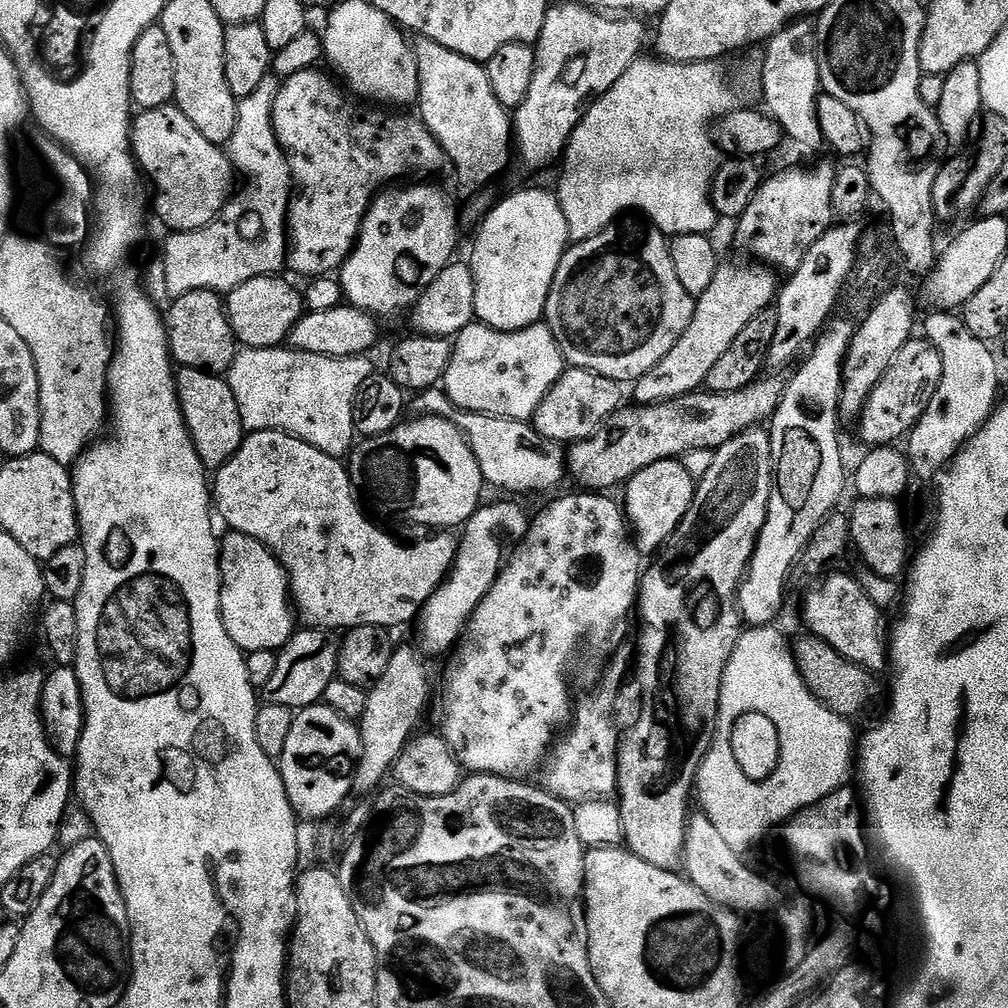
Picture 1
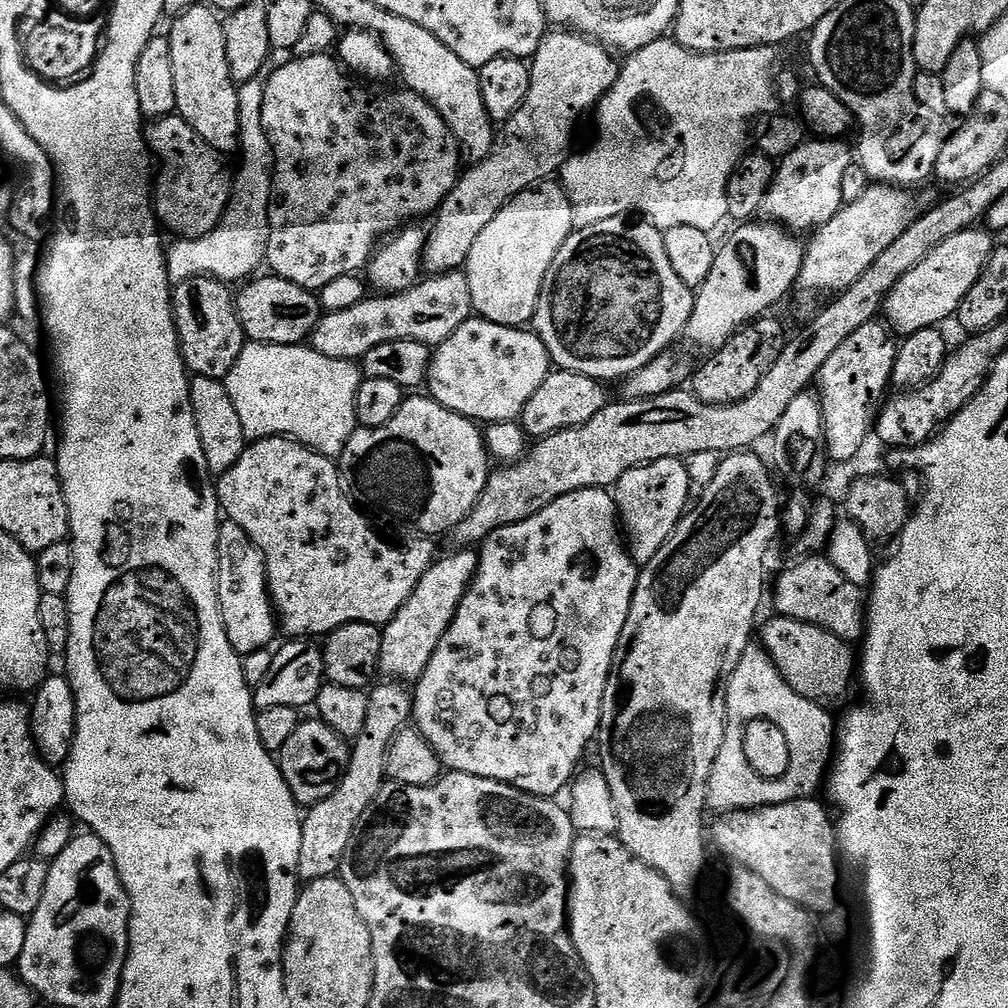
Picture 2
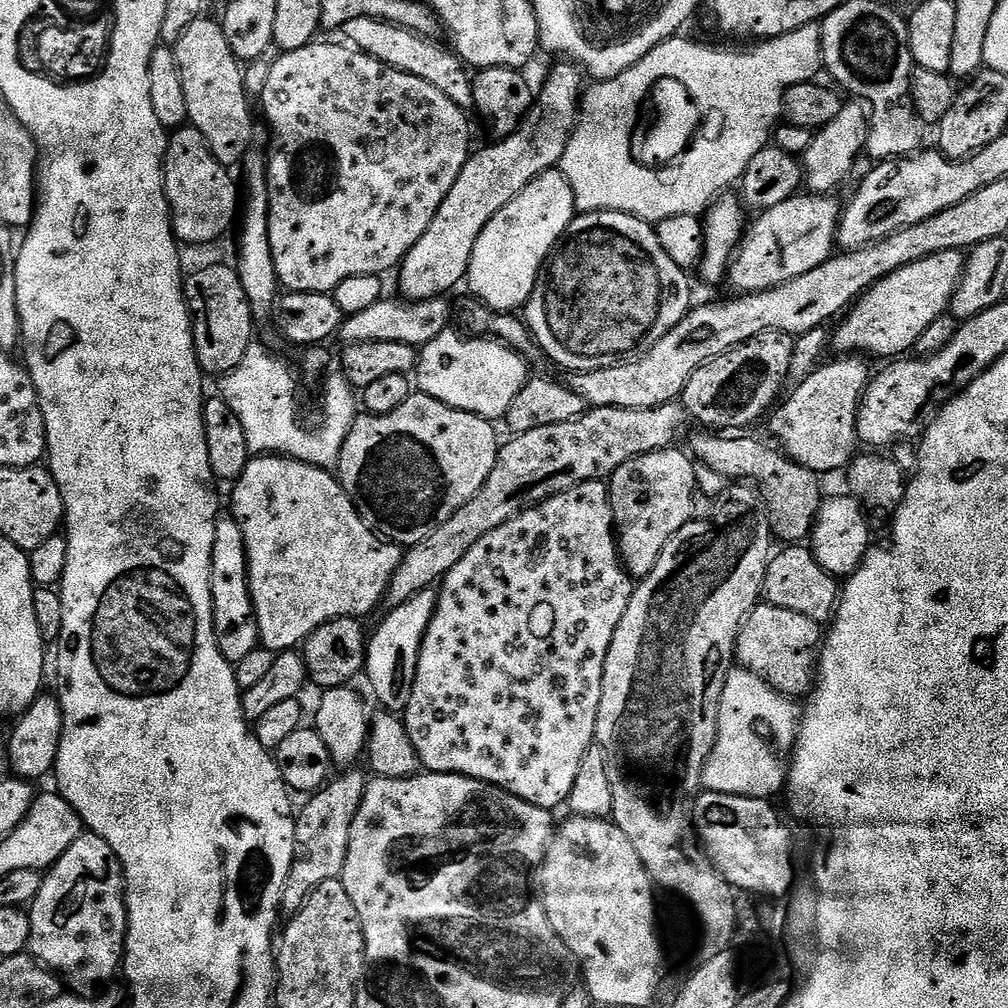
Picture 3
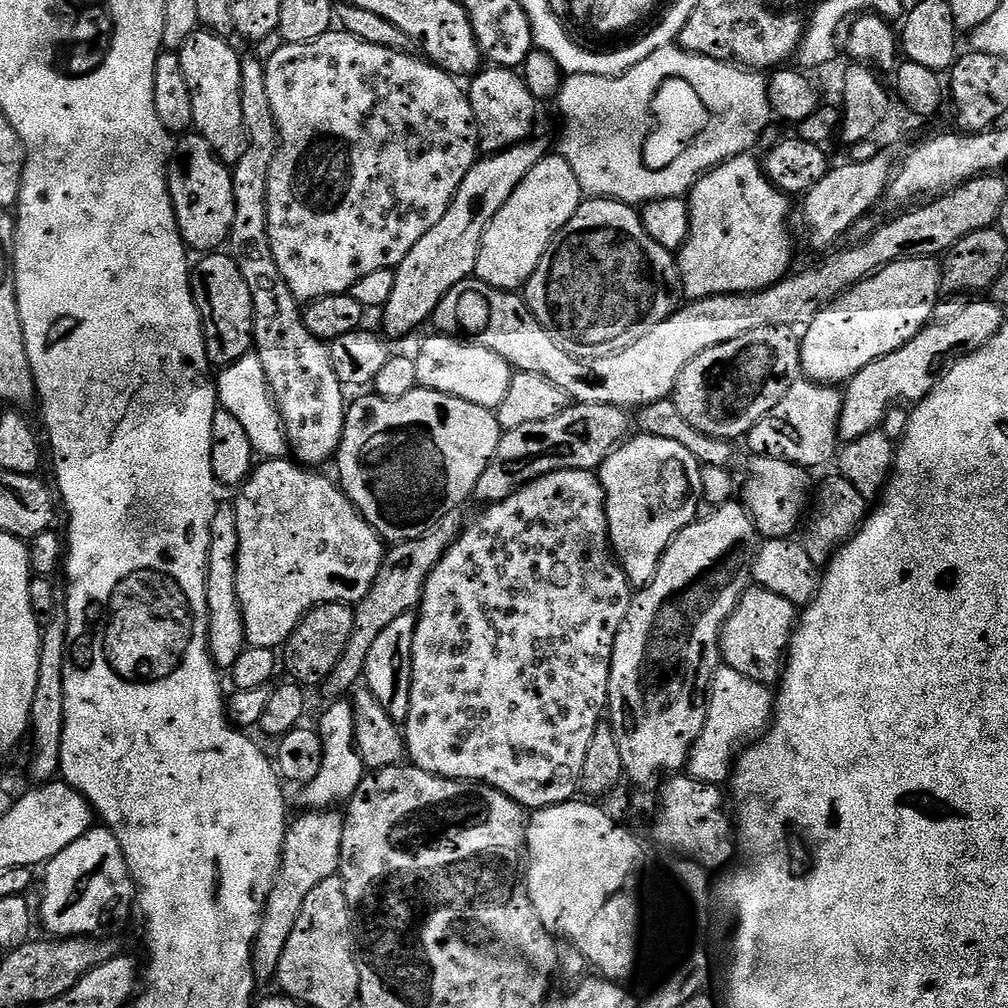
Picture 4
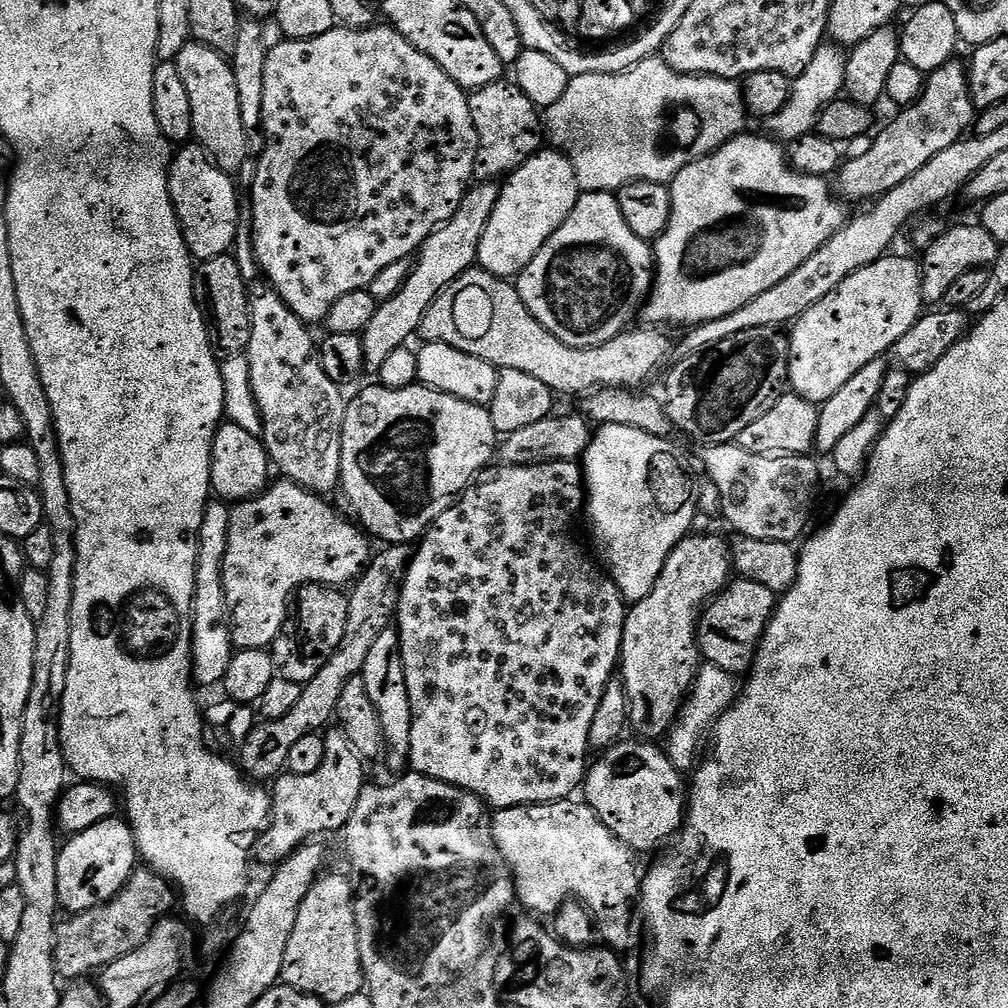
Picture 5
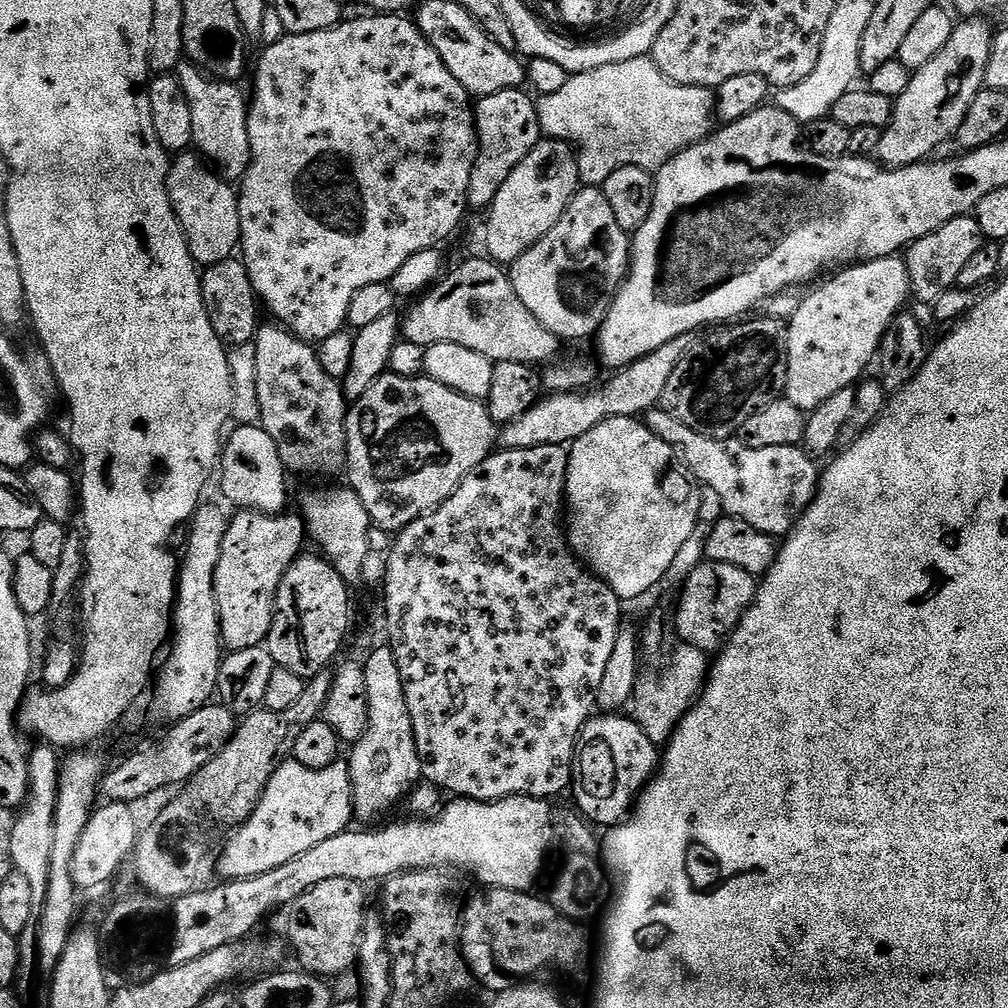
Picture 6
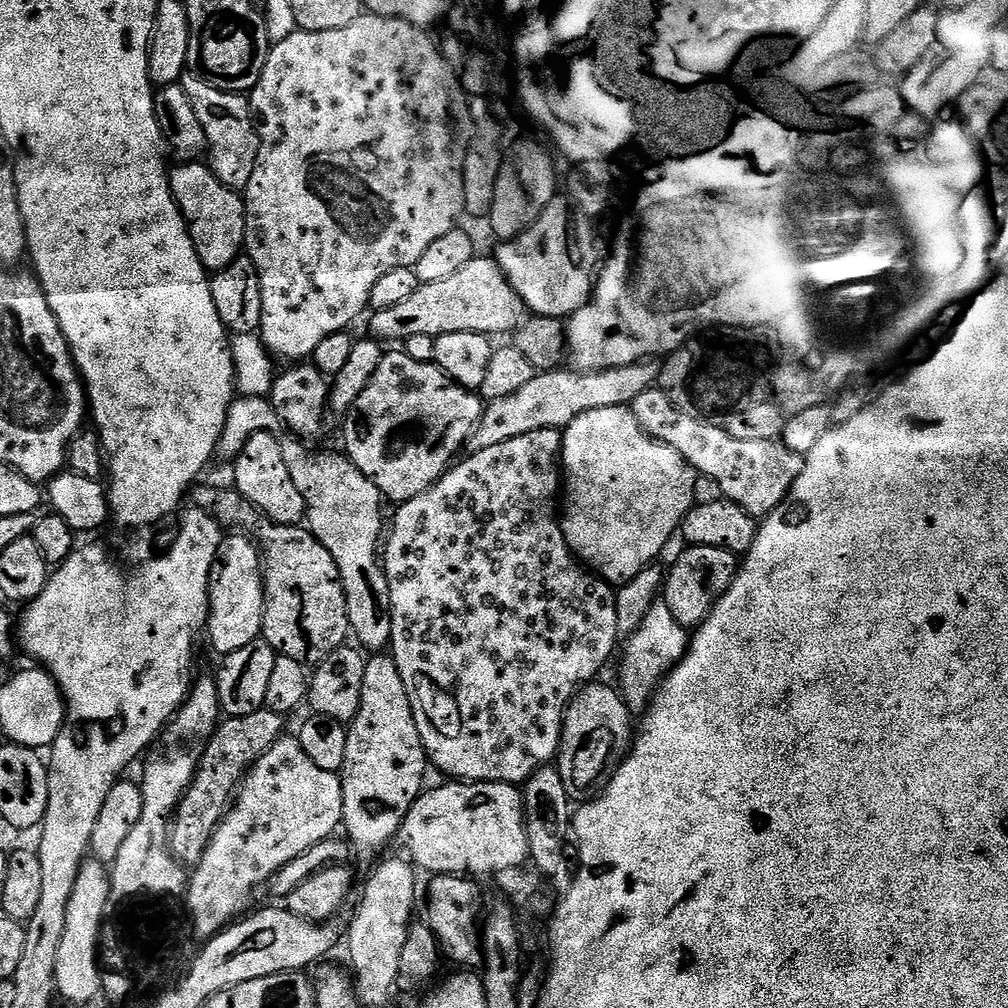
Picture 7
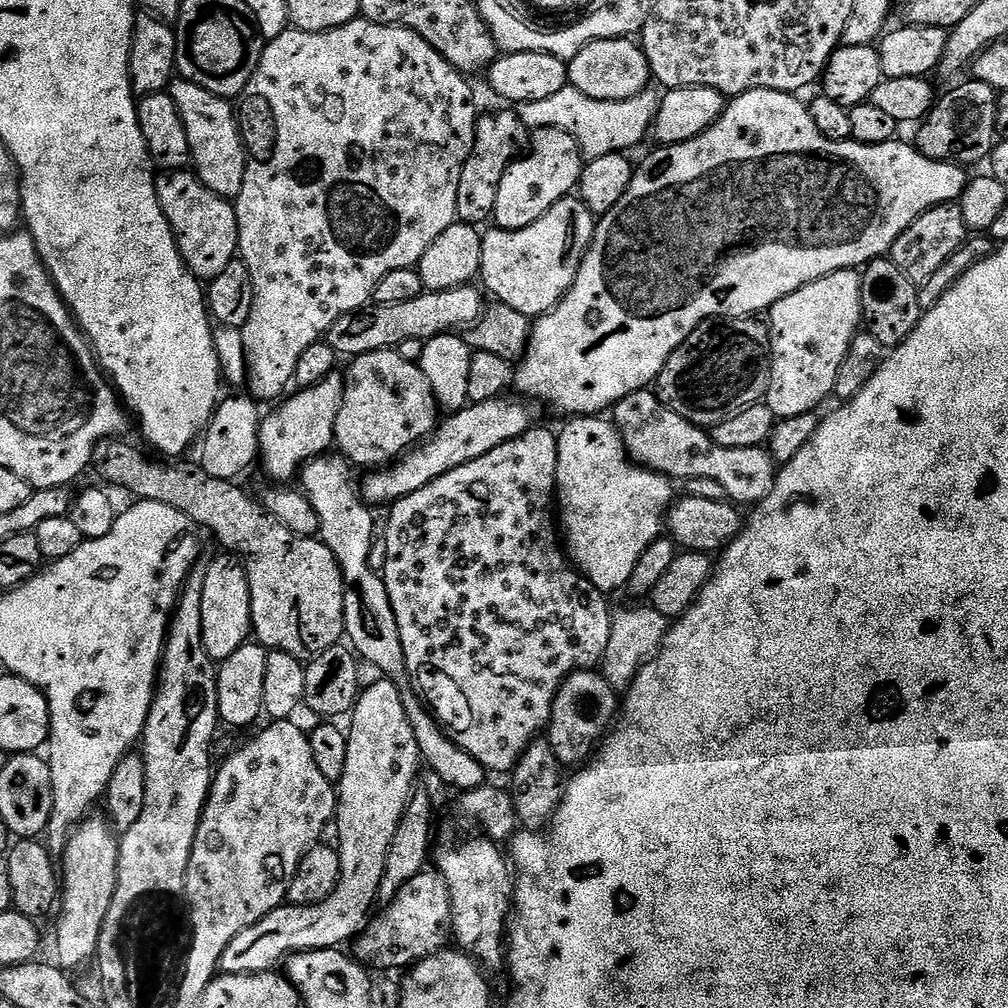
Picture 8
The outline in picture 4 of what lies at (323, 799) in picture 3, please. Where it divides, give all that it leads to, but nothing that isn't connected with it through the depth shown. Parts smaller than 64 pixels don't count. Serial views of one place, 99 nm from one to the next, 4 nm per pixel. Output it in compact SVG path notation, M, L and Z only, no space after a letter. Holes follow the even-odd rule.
M312 810L304 815L306 816L300 816L297 820L295 817L284 834L280 873L270 892L256 945L252 948L252 967L260 982L271 981L275 977L282 962L282 950L286 950L286 942L290 942L294 922L298 922L298 914L302 914L302 905L306 903L310 890L314 890L318 882L326 882L326 878L335 876L340 871L343 815L336 810Z

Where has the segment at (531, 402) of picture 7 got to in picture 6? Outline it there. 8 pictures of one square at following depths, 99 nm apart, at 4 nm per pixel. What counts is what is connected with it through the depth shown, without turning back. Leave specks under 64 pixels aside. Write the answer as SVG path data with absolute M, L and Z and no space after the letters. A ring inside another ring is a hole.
M697 333L682 334L674 338L674 342L666 342L666 346L658 346L650 354L638 358L627 368L621 368L615 373L613 380L604 384L601 392L585 390L575 392L557 392L545 395L536 401L534 407L526 410L516 420L503 425L498 432L498 444L501 449L533 448L547 444L571 445L572 441L582 438L594 426L610 418L643 417L659 405L662 394L666 390L666 382L670 382L670 374L678 367L678 362L686 358L698 339Z

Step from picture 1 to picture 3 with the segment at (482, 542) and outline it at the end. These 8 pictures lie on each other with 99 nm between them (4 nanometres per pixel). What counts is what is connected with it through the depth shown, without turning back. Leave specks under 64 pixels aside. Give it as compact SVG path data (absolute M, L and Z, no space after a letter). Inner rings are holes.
M432 588L422 590L418 594L414 594L406 602L402 602L402 606L397 608L389 608L383 614L384 621L376 628L376 633L371 633L370 639L366 644L366 655L364 658L364 672L368 676L368 684L372 687L374 695L380 699L379 707L389 712L397 714L403 713L410 702L410 694L414 694L414 682L416 681L416 671L418 670L418 658L422 650L422 642L426 630L430 626L430 622L434 618L434 610L436 609L437 593Z

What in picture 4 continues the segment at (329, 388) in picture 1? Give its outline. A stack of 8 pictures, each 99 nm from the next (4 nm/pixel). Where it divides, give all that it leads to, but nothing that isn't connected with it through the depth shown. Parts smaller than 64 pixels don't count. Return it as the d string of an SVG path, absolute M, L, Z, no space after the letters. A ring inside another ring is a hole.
M253 350L238 358L238 362L223 365L219 372L220 377L217 375L214 380L219 407L242 422L242 430L246 430L246 438L250 438L250 446L257 457L281 459L289 451L288 441L284 439L284 427L274 418L272 391L268 389L266 372L262 370L262 358Z

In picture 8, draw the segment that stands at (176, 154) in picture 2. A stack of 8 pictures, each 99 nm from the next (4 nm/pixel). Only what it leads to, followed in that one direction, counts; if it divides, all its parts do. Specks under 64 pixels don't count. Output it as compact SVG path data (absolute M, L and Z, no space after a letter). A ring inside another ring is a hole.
M188 170L164 172L155 177L155 182L158 202L176 236L184 265L201 282L218 278L218 274L222 274L222 270L226 270L226 266L230 266L230 262L238 256L240 239L235 207L224 197L210 191L199 176Z

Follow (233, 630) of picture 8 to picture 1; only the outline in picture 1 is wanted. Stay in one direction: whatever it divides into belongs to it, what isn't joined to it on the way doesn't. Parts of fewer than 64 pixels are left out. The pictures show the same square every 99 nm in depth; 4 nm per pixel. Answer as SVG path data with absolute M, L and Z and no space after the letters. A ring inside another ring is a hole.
M250 432L245 435L242 446L230 462L222 465L214 476L214 508L229 525L231 531L241 532L266 546L276 555L276 560L283 566L284 573L288 575L288 586L290 589L290 600L295 611L304 619L303 623L310 628L323 628L325 630L347 630L358 626L378 626L389 630L396 630L399 624L411 625L419 617L424 608L424 603L430 598L440 584L448 578L448 571L452 568L452 563L456 561L456 551L458 540L451 531L436 530L425 540L416 540L413 544L399 544L388 532L383 532L366 513L360 509L361 501L358 499L358 489L352 485L352 473L347 467L344 468L339 459L330 454L322 454L314 446L302 442L297 436L292 436L288 432Z

